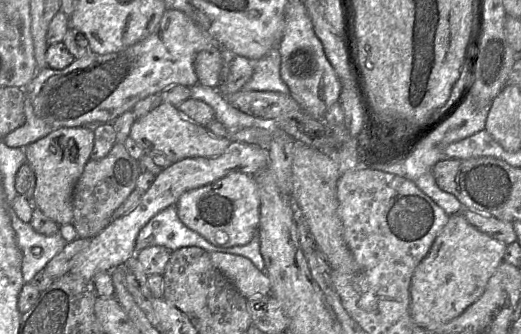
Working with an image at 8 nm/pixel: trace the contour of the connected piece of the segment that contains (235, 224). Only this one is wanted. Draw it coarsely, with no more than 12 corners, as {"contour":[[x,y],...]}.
{"contour":[[254,175],[182,194],[180,221],[218,247],[258,233]]}

